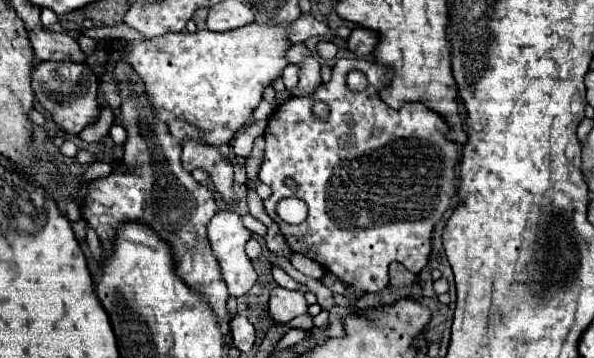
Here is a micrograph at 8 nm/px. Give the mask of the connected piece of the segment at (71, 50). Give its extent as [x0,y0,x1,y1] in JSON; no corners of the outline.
[30,25,86,63]

